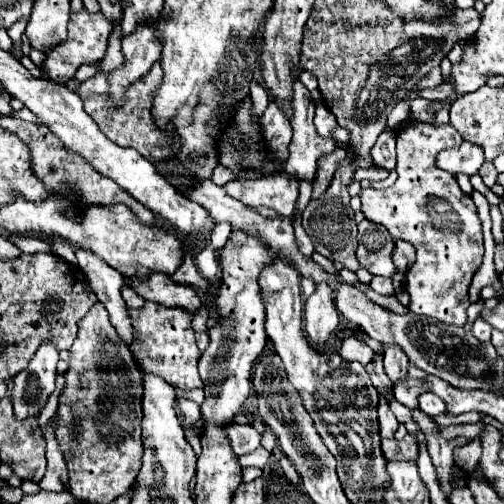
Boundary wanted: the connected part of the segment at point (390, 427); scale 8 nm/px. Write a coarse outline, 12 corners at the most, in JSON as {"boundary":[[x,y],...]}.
{"boundary":[[383,396],[379,400],[381,438],[393,438],[399,422]]}

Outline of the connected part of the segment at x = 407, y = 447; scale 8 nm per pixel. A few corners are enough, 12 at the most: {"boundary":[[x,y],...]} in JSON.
{"boundary":[[415,434],[403,440],[381,440],[383,454],[391,460],[417,460]]}

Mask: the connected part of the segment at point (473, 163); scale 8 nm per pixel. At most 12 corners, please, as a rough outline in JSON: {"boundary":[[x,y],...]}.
{"boundary":[[463,142],[437,156],[451,174],[477,174],[483,148]]}

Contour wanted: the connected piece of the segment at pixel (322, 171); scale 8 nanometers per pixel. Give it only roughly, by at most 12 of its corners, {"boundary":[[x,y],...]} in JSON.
{"boundary":[[345,150],[319,158],[313,198],[325,194],[347,156]]}

